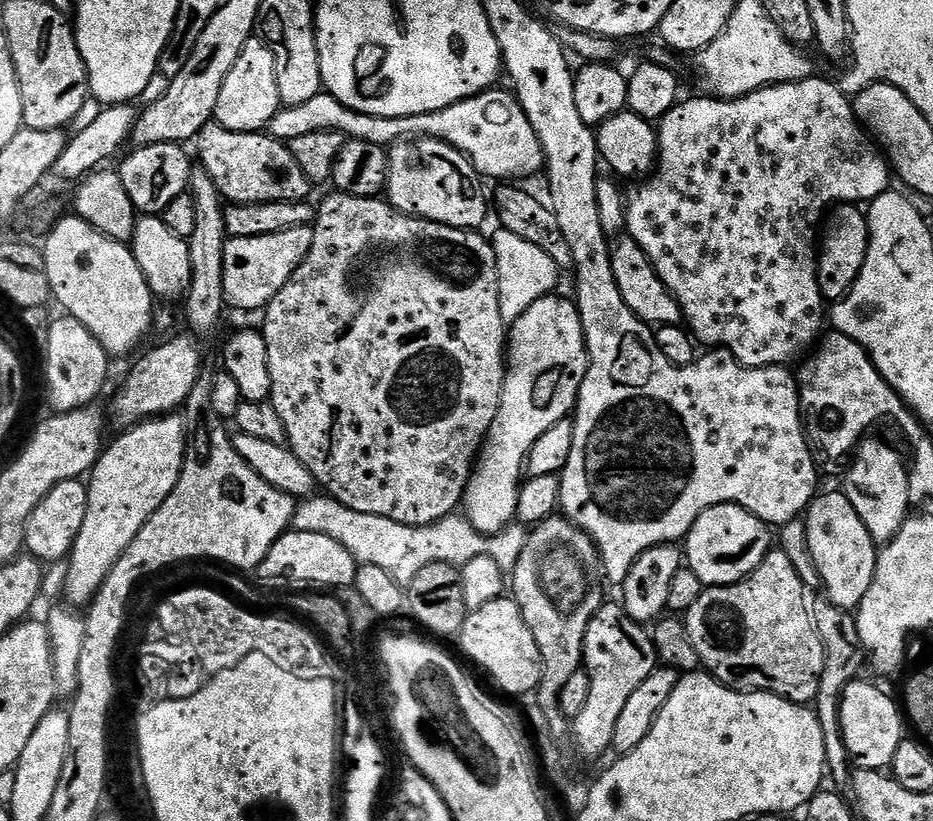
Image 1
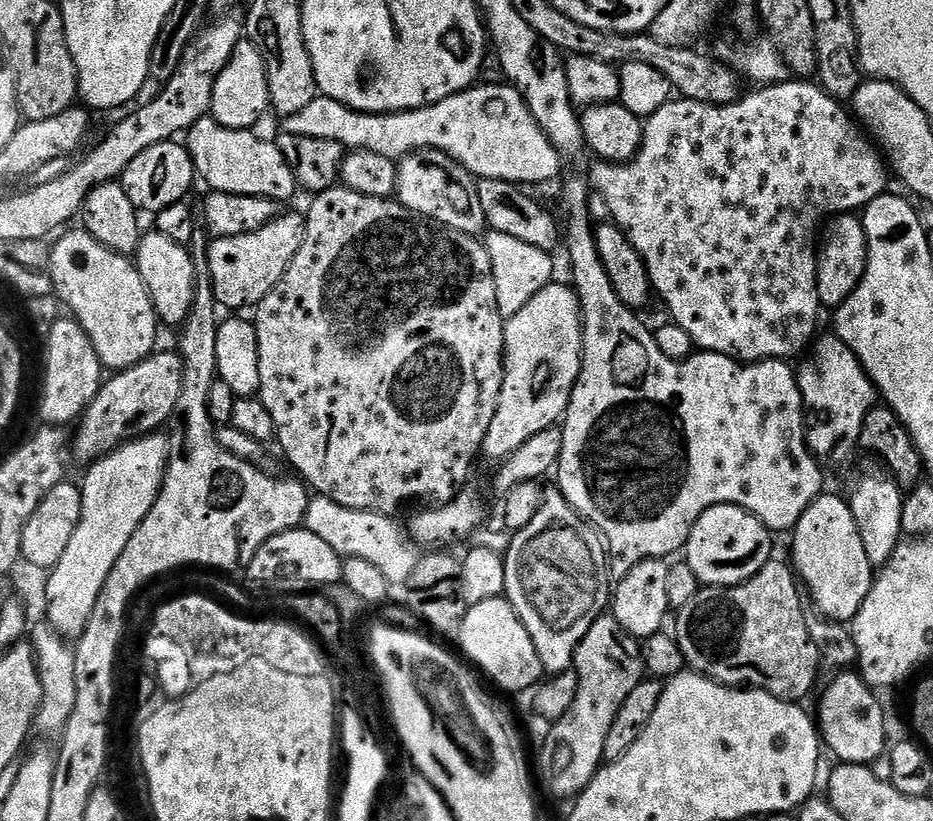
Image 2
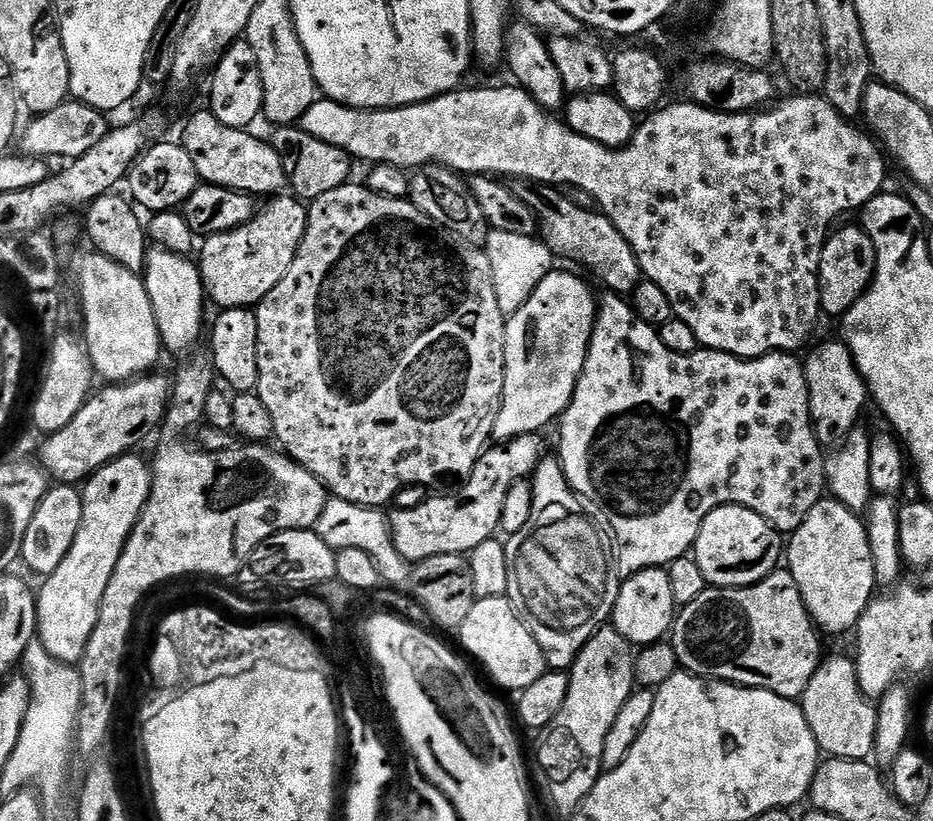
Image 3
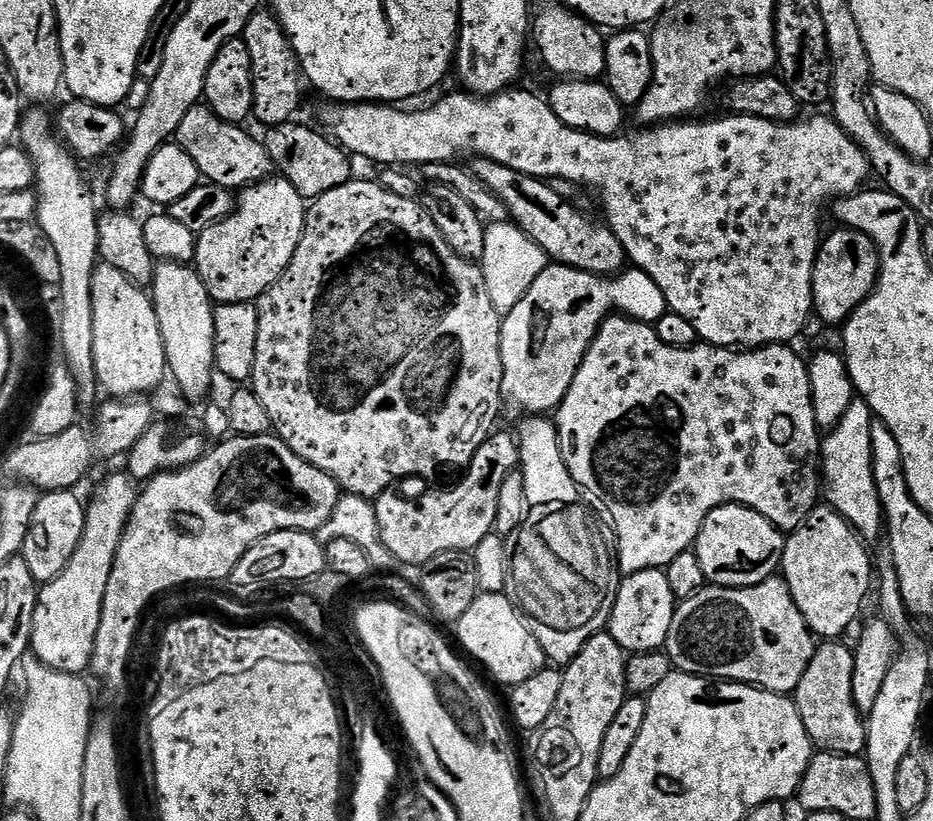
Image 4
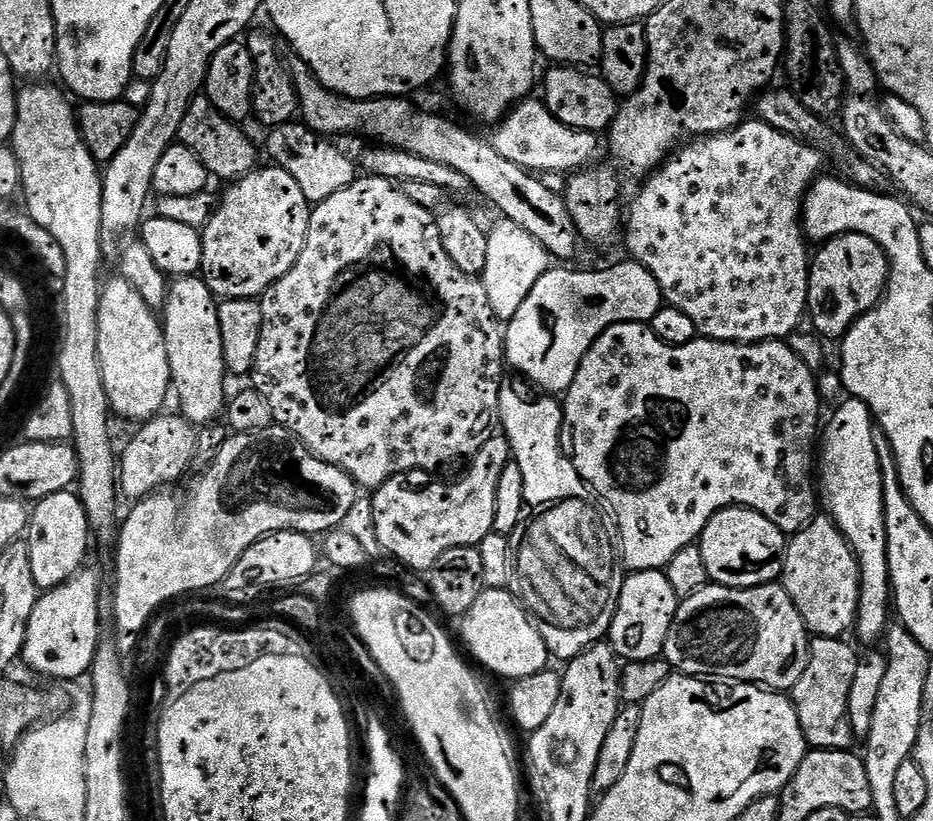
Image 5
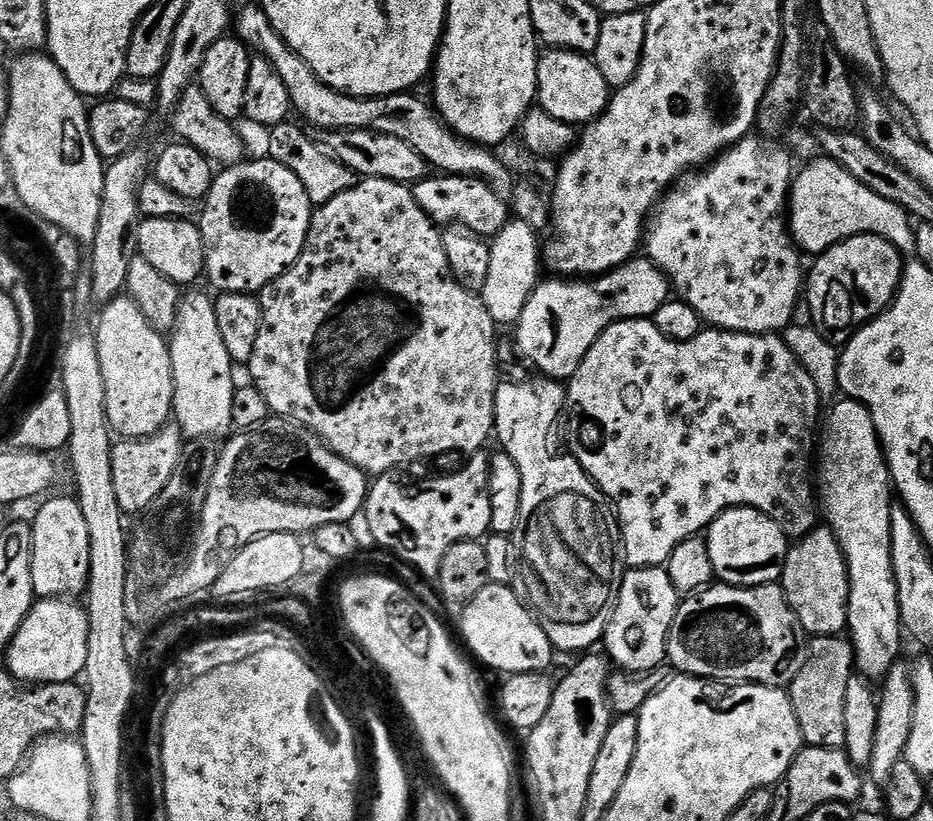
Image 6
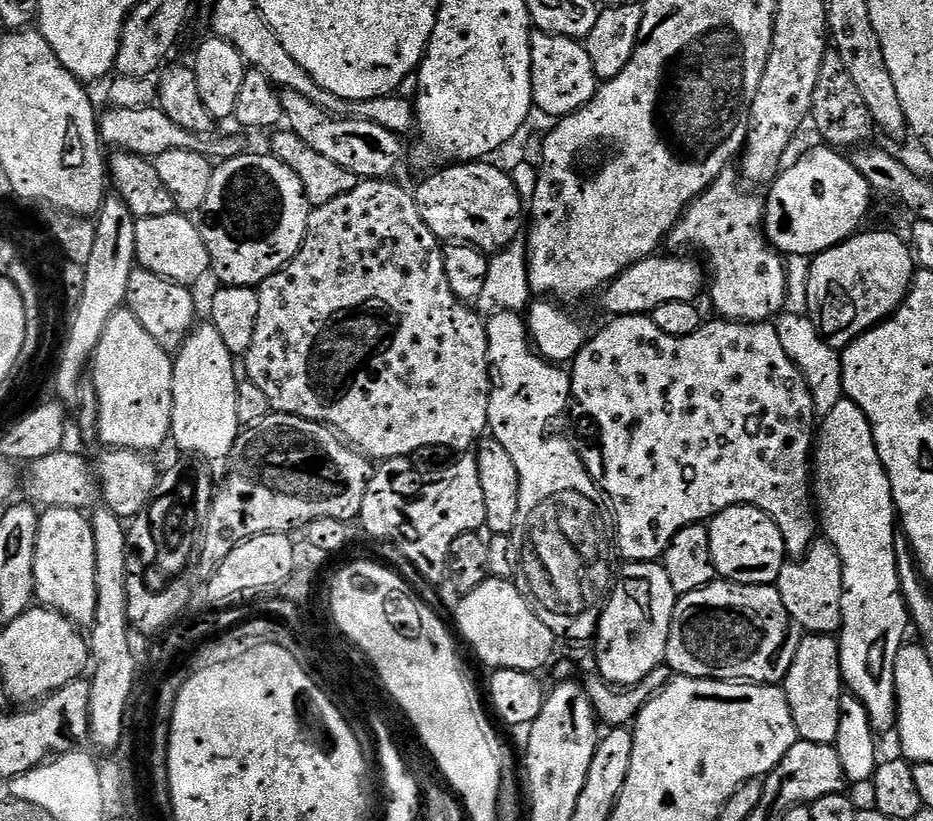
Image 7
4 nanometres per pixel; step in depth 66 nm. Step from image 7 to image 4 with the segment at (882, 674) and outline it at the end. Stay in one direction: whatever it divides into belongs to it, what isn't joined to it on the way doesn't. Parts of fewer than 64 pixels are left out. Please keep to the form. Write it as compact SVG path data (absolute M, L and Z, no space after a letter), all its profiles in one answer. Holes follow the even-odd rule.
M853 399L852 405L839 413L836 429L823 437L820 446L822 461L822 496L827 507L833 508L852 525L865 542L881 539L885 531L884 507L878 498L878 486L874 482L874 417L865 400Z

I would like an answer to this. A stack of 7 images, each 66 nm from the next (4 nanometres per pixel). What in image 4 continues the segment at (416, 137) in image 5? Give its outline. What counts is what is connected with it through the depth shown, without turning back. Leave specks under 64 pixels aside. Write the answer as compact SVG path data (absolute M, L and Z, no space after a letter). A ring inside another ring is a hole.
M483 158L473 159L470 164L470 171L478 178L482 178L482 182L486 182L486 186L491 192L498 194L498 198L502 198L502 202L508 207L508 213L511 219L515 221L516 227L526 233L548 255L549 261L565 264L595 276L609 278L625 271L626 257L624 247L622 242L618 242L618 238L612 233L607 223L600 221L599 224L598 221L591 220L586 213L579 212L562 193L555 192L552 189L555 187L549 181L542 180L539 176L522 174L518 170L510 170L510 166L502 166L502 162L494 162Z

